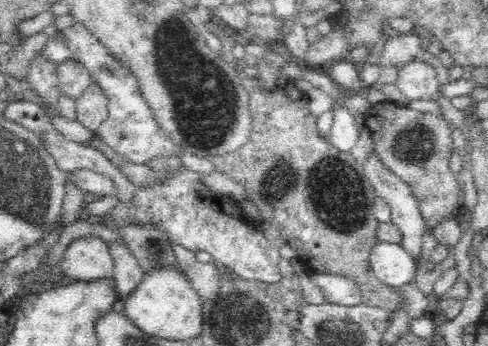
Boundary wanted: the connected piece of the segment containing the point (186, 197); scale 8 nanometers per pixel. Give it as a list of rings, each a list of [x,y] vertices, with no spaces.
[[[184,166],[160,183],[137,189],[132,202],[119,202],[106,214],[89,216],[86,221],[111,230],[130,221],[156,227],[160,233],[168,235],[168,241],[174,244],[192,252],[206,251],[218,265],[223,264],[238,274],[240,279],[272,284],[282,278],[278,269],[282,257],[264,236],[260,224],[249,218],[232,197],[208,189],[203,183],[202,174]]]

